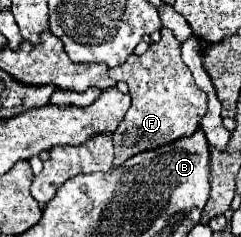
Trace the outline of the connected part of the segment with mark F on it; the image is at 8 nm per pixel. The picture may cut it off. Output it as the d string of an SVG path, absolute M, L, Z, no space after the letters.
M163 28L161 40L151 44L143 56L131 54L125 66L117 66L117 70L109 70L113 80L123 80L129 86L131 108L125 118L119 122L119 128L113 132L115 144L115 166L121 166L127 158L163 146L165 142L173 142L181 136L193 134L199 126L201 118L207 112L207 96L197 88L189 68L181 60L179 42L173 38L173 32Z

